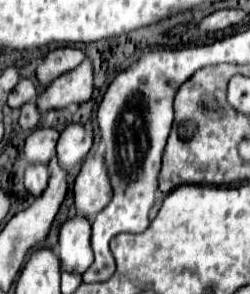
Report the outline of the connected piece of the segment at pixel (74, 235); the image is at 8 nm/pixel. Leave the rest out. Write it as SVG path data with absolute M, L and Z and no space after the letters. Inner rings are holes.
M76 215L62 225L56 251L66 271L84 273L92 265L94 253L90 247L90 229L90 219L82 215Z

